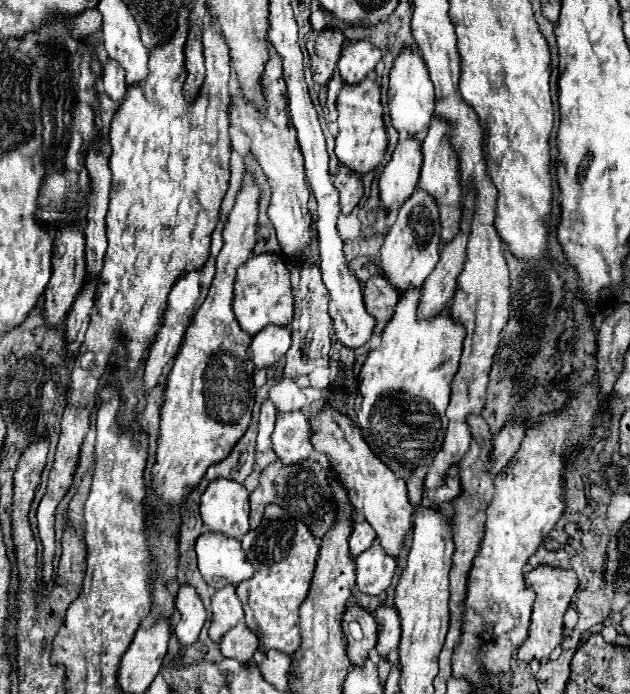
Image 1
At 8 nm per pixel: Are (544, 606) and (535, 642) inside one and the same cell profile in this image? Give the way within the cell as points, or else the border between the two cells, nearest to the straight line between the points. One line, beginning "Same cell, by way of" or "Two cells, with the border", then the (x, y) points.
Same cell, by way of (544, 628)

